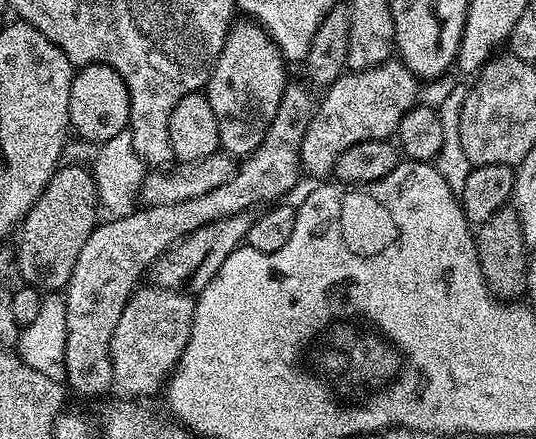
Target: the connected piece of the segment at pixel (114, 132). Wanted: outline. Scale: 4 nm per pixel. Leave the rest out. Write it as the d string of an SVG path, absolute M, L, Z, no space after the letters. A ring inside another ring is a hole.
M91 62L89 66L81 66L73 73L68 121L75 137L77 134L78 137L85 138L93 144L114 140L129 129L129 116L128 89L117 70L103 66L100 62Z

